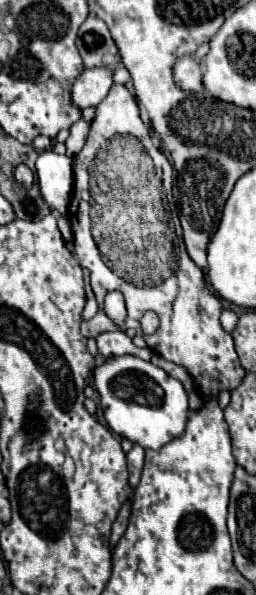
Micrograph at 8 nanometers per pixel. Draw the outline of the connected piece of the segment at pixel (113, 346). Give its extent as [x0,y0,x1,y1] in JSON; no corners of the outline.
[96,331,152,359]

